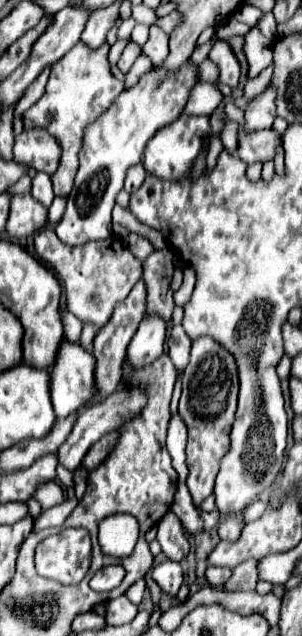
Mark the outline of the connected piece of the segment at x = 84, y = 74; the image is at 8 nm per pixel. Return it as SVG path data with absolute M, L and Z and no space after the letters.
M79 41L57 65L51 67L45 95L31 109L23 113L23 125L30 125L30 129L35 127L47 129L51 135L57 135L63 147L61 167L57 169L57 173L51 175L57 197L67 197L73 187L73 179L79 169L79 151L83 145L87 125L91 125L99 115L103 115L113 105L117 95L123 91L123 83L117 81L109 71L107 53L109 43L91 49L83 41Z

